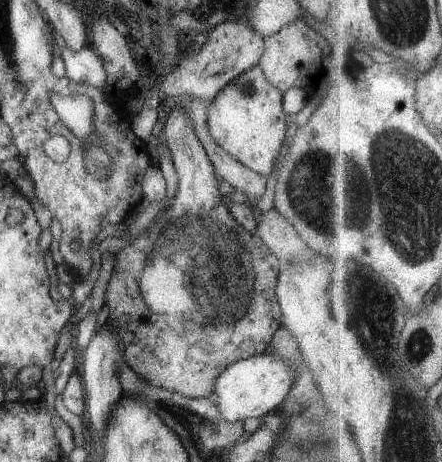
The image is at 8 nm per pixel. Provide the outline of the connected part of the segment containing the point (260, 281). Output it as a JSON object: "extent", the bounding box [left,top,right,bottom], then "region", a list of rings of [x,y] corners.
{"extent":[105,109,282,399],"region":[[[180,109],[165,111],[164,115],[164,137],[166,137],[170,153],[172,153],[173,164],[176,173],[178,173],[178,188],[174,203],[158,217],[158,221],[150,227],[147,233],[138,237],[134,243],[126,245],[124,249],[120,249],[118,255],[115,255],[116,261],[113,272],[105,291],[105,302],[108,303],[108,309],[110,309],[107,321],[112,329],[116,329],[116,333],[120,337],[120,345],[122,345],[126,363],[142,380],[151,386],[176,391],[176,393],[182,393],[182,395],[192,397],[192,399],[205,398],[206,396],[212,398],[214,381],[220,375],[220,371],[226,370],[229,365],[236,363],[236,361],[246,360],[269,350],[270,341],[272,341],[276,329],[282,324],[282,311],[276,295],[276,283],[278,283],[278,272],[282,262],[270,251],[269,247],[266,247],[258,235],[248,233],[230,215],[228,206],[222,203],[223,195],[218,189],[218,177],[215,174],[214,166],[206,155],[200,139],[196,137],[196,131],[194,131],[188,115]]]}

